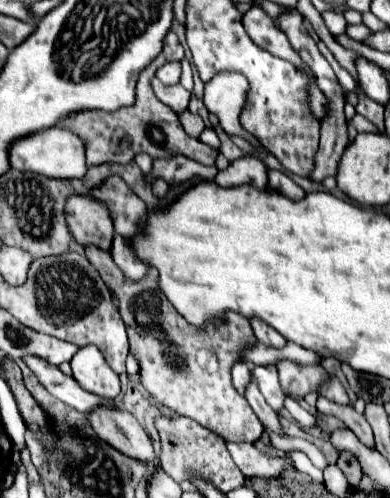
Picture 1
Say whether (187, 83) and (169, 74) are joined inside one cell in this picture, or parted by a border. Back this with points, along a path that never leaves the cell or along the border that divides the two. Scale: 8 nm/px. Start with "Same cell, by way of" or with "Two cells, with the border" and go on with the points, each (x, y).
Two cells, with the border (179, 84), (182, 72), (182, 66), (180, 61)

